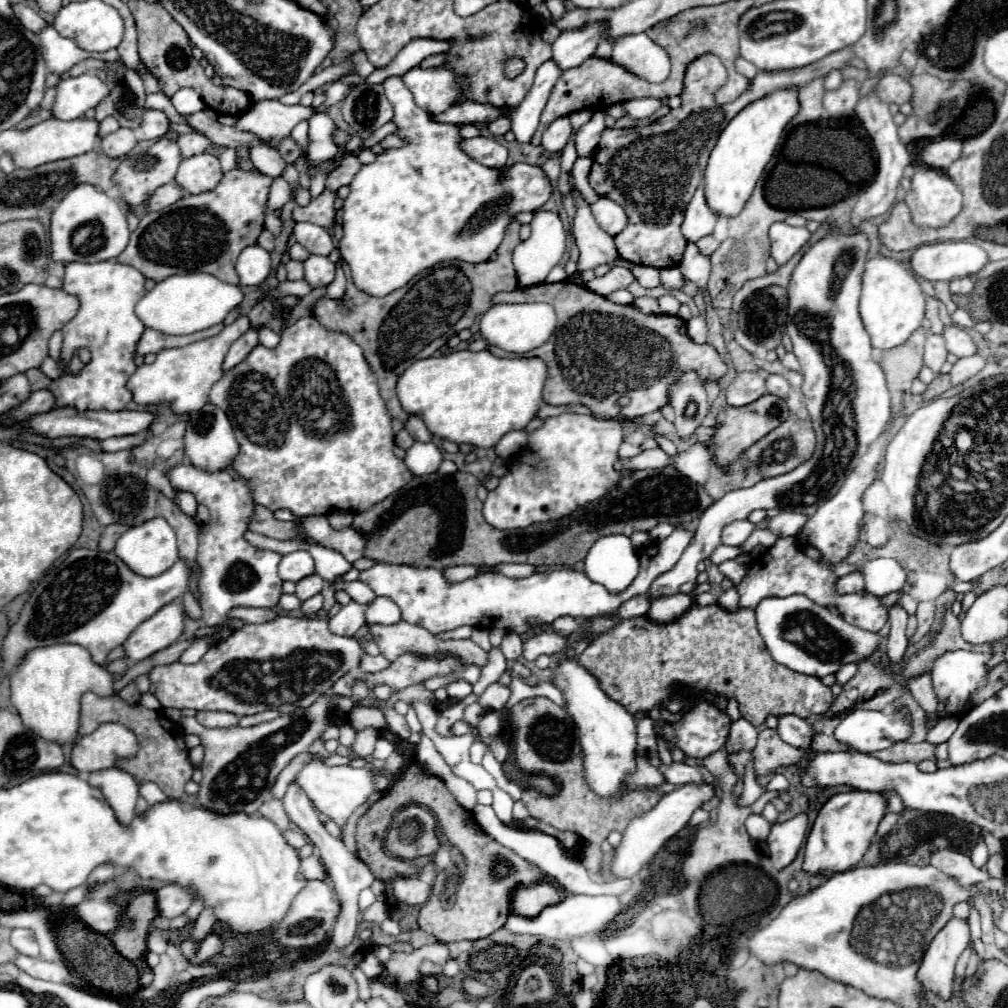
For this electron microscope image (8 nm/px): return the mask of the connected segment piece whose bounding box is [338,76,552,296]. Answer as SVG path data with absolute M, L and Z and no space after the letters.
M400 76L386 78L382 82L386 98L394 106L394 122L398 124L398 136L408 144L396 150L386 150L376 156L372 164L360 168L350 182L350 194L342 206L344 236L340 240L342 260L350 264L354 284L370 296L386 296L410 282L416 274L432 268L444 260L462 262L486 262L504 238L504 228L518 212L534 212L552 194L552 184L540 166L514 164L506 170L506 180L496 180L496 168L482 166L466 156L460 148L460 132L454 124L440 124L430 114L414 104L414 98Z

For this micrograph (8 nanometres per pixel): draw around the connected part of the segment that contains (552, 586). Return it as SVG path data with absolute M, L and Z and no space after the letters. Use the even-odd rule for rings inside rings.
M678 526L666 540L640 550L638 576L626 590L618 594L610 594L602 584L592 582L584 572L576 572L570 568L538 572L528 578L506 578L502 574L486 572L458 584L448 584L442 570L418 570L416 566L394 566L378 562L370 570L360 572L360 580L368 584L378 596L392 598L400 606L404 622L418 624L432 634L454 630L464 624L478 628L498 626L508 632L522 634L530 630L530 626L526 624L528 618L550 624L560 616L594 618L618 610L620 604L634 598L636 594L646 594L652 580L662 572L668 572L678 562L692 537L693 533L688 528Z

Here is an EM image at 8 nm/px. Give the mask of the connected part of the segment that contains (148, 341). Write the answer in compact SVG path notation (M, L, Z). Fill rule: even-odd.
M146 328L144 334L142 334L142 338L138 340L136 352L144 356L144 354L148 354L148 352L160 352L160 350L164 350L164 348L188 346L188 344L192 344L192 342L210 338L212 334L214 334L214 328L200 330L200 332L194 332L194 334L186 334L186 336L168 336L168 334L162 334L162 332L156 332L156 330Z

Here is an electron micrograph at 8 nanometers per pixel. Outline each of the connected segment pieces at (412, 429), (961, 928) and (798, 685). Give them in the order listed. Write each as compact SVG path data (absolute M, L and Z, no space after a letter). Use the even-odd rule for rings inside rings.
M410 416L410 418L406 420L404 426L406 426L406 430L412 434L414 440L420 440L420 442L430 442L430 440L432 440L432 434L428 432L426 424L422 422L422 418L418 418L418 416Z
M952 918L930 942L920 970L916 974L922 992L932 992L942 1000L952 998L954 966L970 942L968 922Z
M694 600L692 606L690 606L682 616L678 616L674 622L654 624L654 622L650 622L646 616L642 616L642 618L632 618L632 620L624 620L624 622L620 622L614 630L610 630L610 632L606 632L606 634L598 636L598 638L580 654L578 662L580 662L580 666L586 666L586 670L590 670L590 674L594 674L594 678L598 678L602 690L606 690L606 696L608 696L608 698L614 698L614 702L622 702L622 706L626 706L626 710L630 710L630 714L650 712L654 706L666 708L666 710L670 710L670 712L676 714L676 712L688 710L688 708L694 704L696 696L712 696L712 698L724 696L726 700L736 700L736 702L738 702L738 708L740 708L742 718L746 718L746 720L748 720L750 724L754 724L754 726L762 726L764 720L766 720L770 714L774 714L774 716L796 714L796 716L800 716L800 718L810 718L810 716L814 716L814 714L826 714L826 712L830 710L830 706L832 706L832 702L834 702L834 696L832 696L830 686L822 684L820 678L806 676L806 674L798 674L798 672L794 672L794 670L790 670L790 668L786 668L786 666L782 666L782 664L778 664L778 662L772 660L770 652L768 652L766 646L764 646L762 636L758 634L756 616L754 616L754 610L752 610L752 608L742 608L742 610L738 610L738 612L728 612L728 610L720 608L718 604L714 604L714 606L700 606L700 604Z

